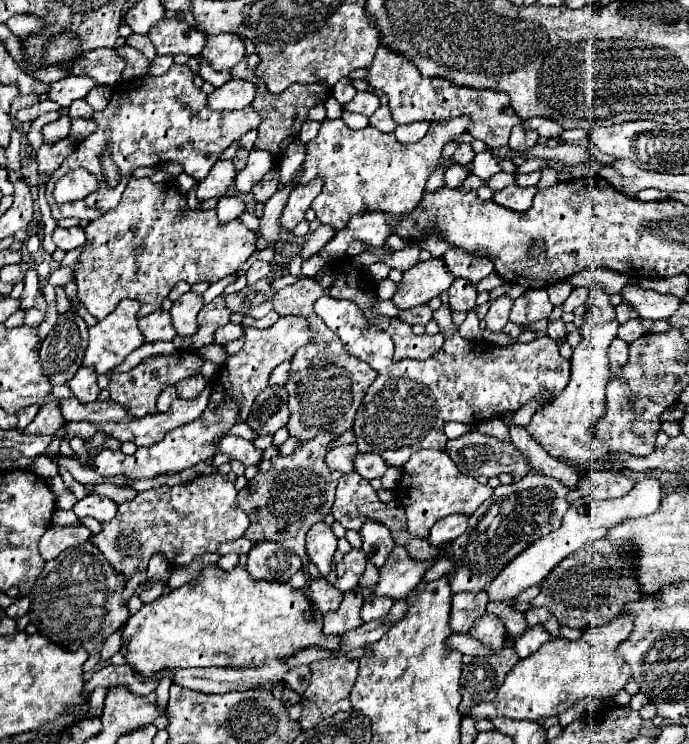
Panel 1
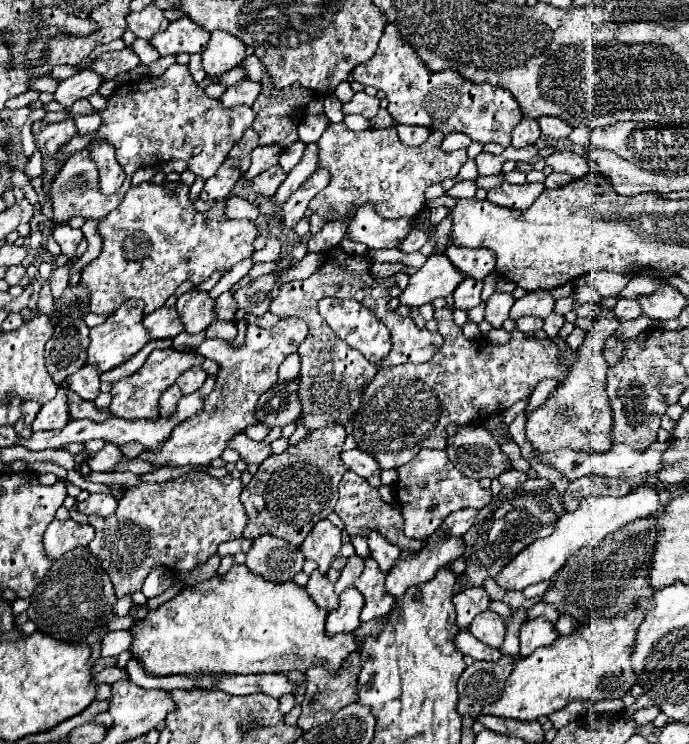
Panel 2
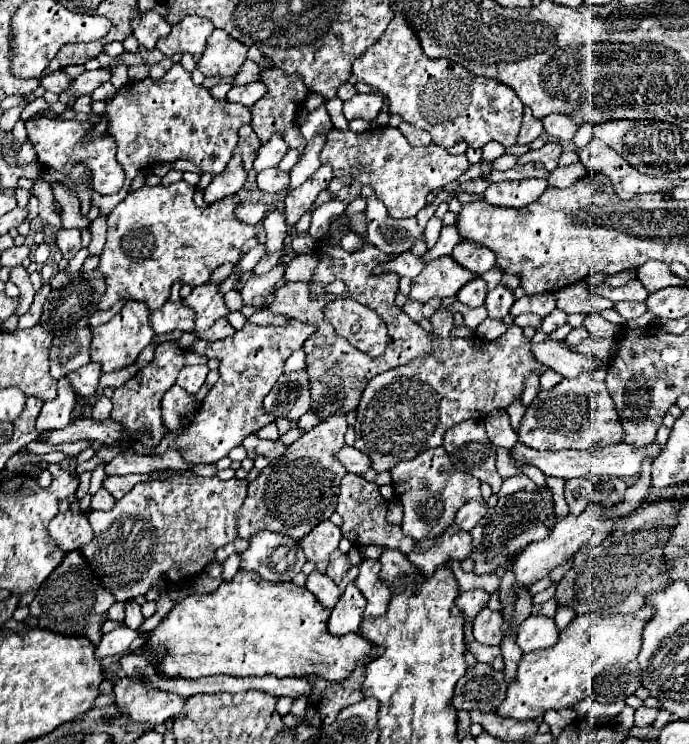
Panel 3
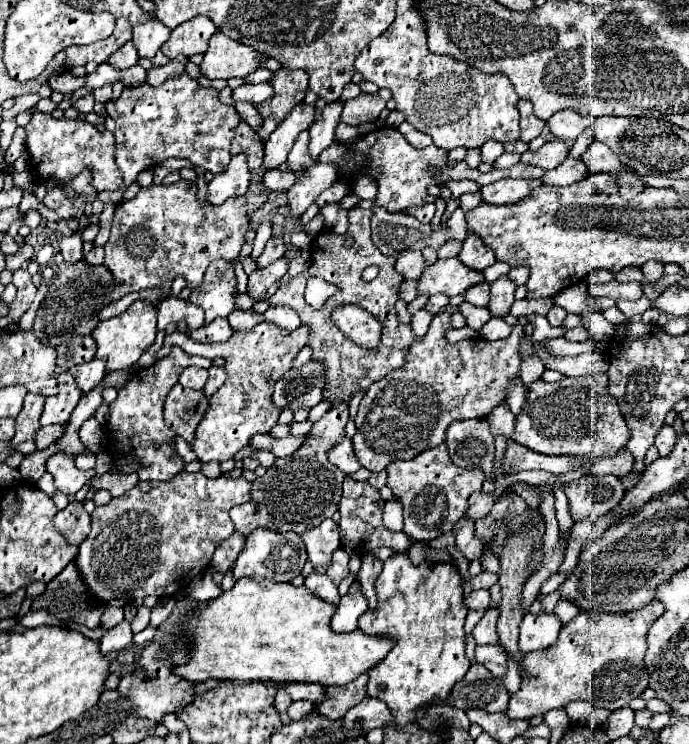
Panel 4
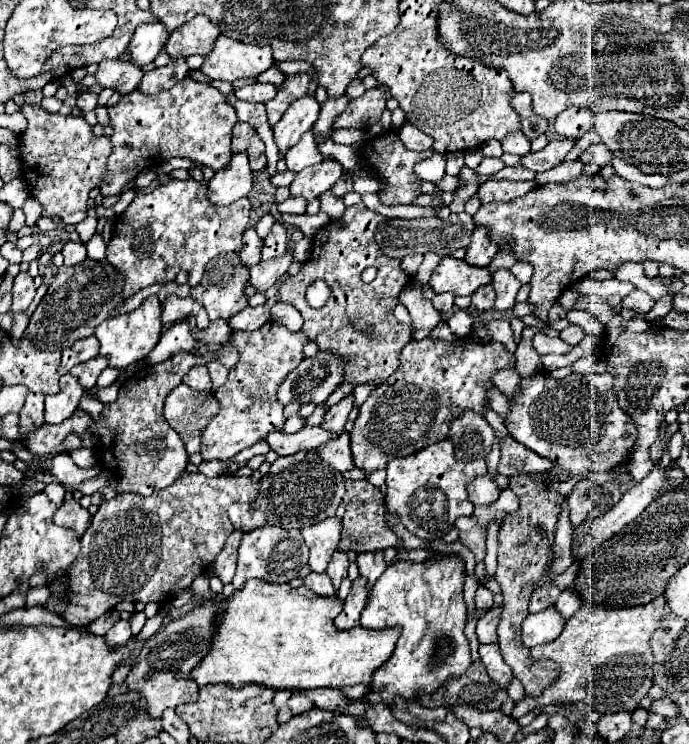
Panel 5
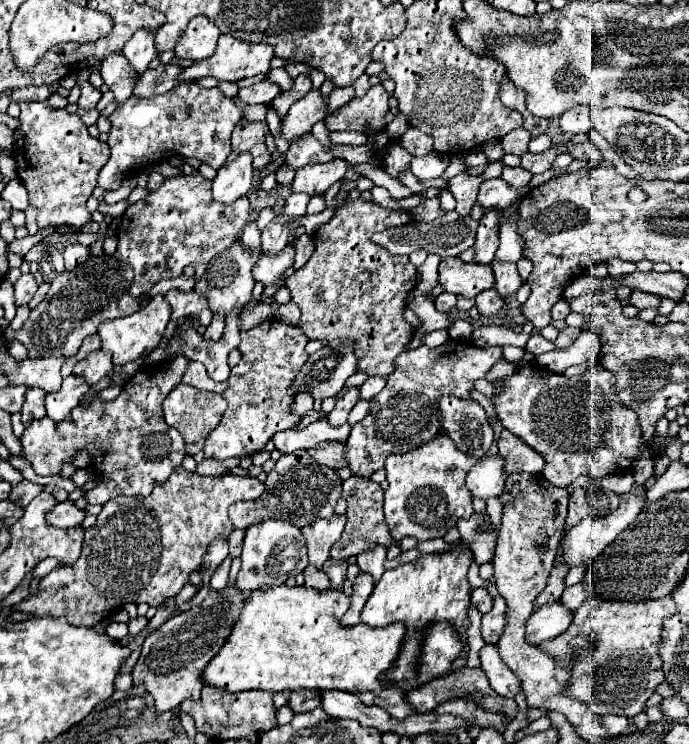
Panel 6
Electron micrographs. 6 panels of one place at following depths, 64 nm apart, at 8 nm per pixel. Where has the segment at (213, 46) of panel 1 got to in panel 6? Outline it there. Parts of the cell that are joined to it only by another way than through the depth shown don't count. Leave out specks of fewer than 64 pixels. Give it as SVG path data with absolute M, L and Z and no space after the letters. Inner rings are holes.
M222 34L216 52L192 66L184 68L184 80L196 80L200 76L214 76L218 80L236 82L248 76L266 74L270 70L270 60L274 52L268 44L248 44Z

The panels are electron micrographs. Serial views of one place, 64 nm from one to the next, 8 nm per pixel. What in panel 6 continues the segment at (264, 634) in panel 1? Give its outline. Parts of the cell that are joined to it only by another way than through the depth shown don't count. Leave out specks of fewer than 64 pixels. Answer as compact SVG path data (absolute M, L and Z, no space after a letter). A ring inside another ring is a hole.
M284 584L276 588L266 588L250 592L244 608L220 648L220 652L208 662L202 672L204 684L226 688L228 692L242 692L242 690L344 690L344 692L380 692L384 684L380 684L380 674L384 674L400 652L400 642L404 638L406 626L392 624L386 628L370 628L366 624L356 624L350 628L340 626L340 616L348 610L350 600L340 590L312 590L306 586L288 588Z

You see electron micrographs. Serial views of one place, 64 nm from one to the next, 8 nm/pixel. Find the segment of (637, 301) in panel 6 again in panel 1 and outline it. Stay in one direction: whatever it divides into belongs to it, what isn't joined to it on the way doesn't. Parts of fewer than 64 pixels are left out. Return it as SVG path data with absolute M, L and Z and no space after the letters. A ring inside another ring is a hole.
M626 302L618 304L618 306L616 306L616 320L618 320L620 324L624 324L624 322L630 320L630 318L636 318L636 312L630 308L630 304L626 304Z

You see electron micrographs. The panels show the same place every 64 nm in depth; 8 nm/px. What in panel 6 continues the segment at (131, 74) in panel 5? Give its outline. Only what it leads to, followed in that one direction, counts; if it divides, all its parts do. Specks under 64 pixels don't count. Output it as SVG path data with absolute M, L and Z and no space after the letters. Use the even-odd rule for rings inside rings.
M112 54L104 58L100 66L100 76L104 84L114 93L118 104L124 102L128 96L132 96L136 80L140 78L136 76L136 70L128 64L124 54Z

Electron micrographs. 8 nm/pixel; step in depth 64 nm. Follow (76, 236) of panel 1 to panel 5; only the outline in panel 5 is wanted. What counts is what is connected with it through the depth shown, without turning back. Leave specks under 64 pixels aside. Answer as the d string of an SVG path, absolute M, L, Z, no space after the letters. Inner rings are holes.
M66 242L62 248L62 256L64 256L64 264L72 266L72 264L80 264L86 258L86 246L82 242Z

